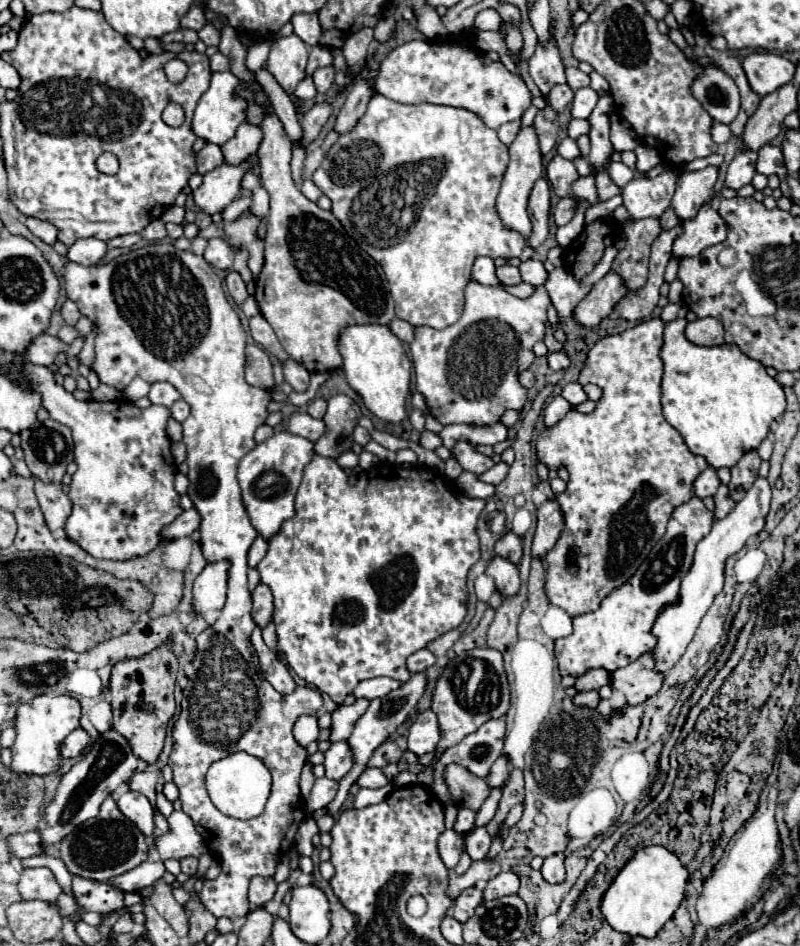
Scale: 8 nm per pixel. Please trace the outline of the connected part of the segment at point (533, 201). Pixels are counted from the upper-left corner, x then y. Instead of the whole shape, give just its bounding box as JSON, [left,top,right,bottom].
[525,179,549,249]

